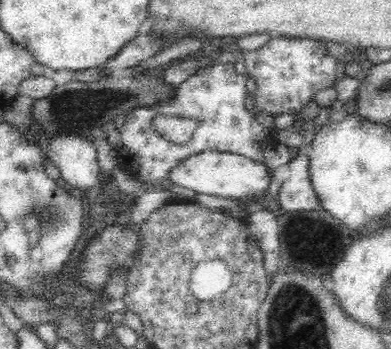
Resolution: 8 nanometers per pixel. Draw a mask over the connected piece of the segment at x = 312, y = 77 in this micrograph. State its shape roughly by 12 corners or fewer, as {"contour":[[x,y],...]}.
{"contour":[[271,37],[244,57],[254,105],[299,113],[334,86],[325,42]]}

